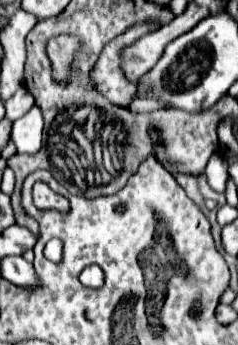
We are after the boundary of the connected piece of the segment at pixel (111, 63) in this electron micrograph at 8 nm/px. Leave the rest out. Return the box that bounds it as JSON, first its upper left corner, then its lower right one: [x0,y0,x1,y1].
[92,22,160,110]

